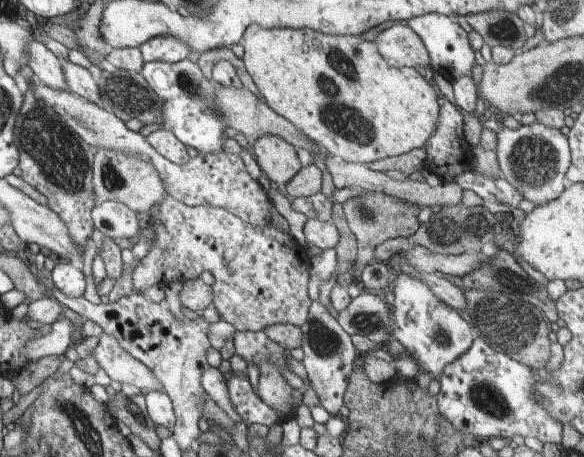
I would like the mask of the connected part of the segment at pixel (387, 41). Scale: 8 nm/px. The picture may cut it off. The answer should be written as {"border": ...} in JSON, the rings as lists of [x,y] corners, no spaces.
{"border":[[[394,24],[375,38],[376,48],[394,68],[411,67],[423,71],[431,66],[428,50],[408,24]]]}

